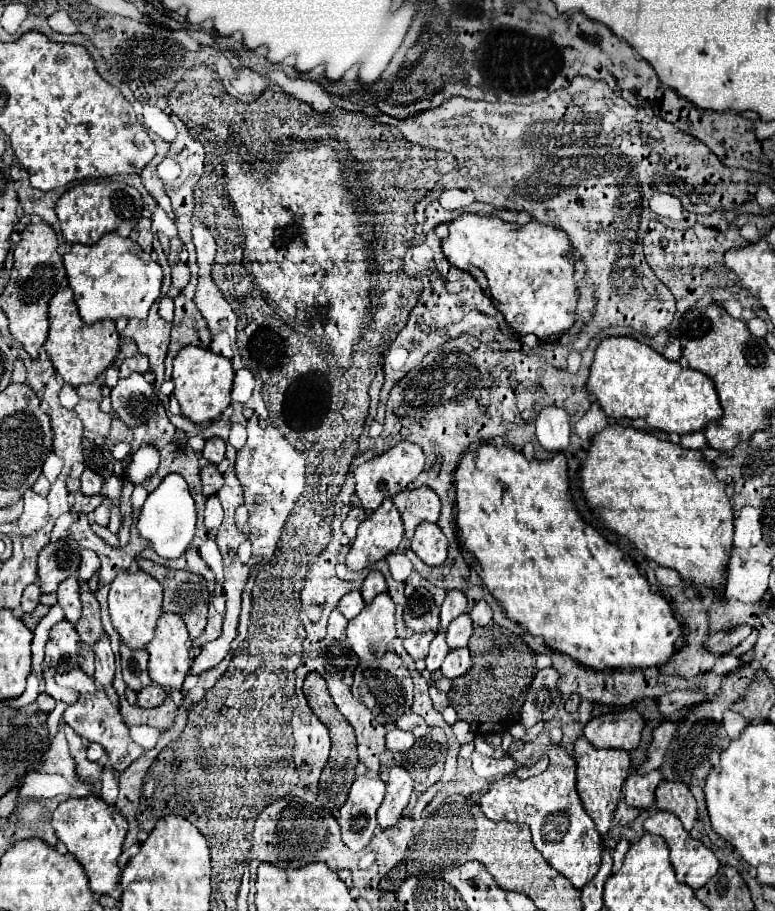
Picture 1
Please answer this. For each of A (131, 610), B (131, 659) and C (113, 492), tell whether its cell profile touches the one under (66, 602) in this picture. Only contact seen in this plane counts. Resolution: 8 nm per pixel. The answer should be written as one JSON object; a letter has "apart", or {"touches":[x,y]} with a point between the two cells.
{"A":"apart","B":"apart","C":"apart"}

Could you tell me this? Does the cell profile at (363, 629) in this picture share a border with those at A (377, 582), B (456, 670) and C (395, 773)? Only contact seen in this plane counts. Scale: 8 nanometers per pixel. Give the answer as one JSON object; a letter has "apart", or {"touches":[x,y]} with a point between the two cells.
{"A":{"touches":[376,596]},"B":"apart","C":"apart"}

